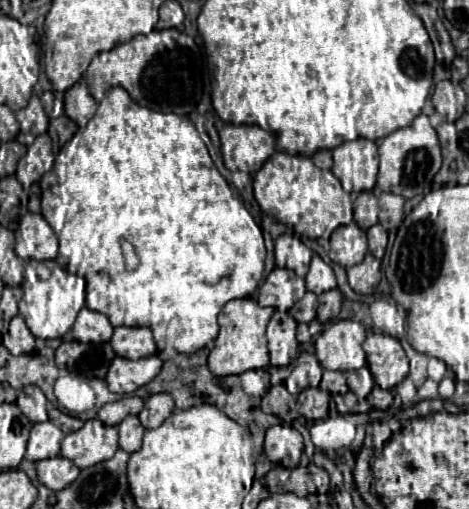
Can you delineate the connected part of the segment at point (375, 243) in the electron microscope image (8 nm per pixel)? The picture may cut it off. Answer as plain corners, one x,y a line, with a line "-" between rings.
373,225
367,231
367,235
369,235
369,251
381,261
385,247
387,247
387,231
381,225

